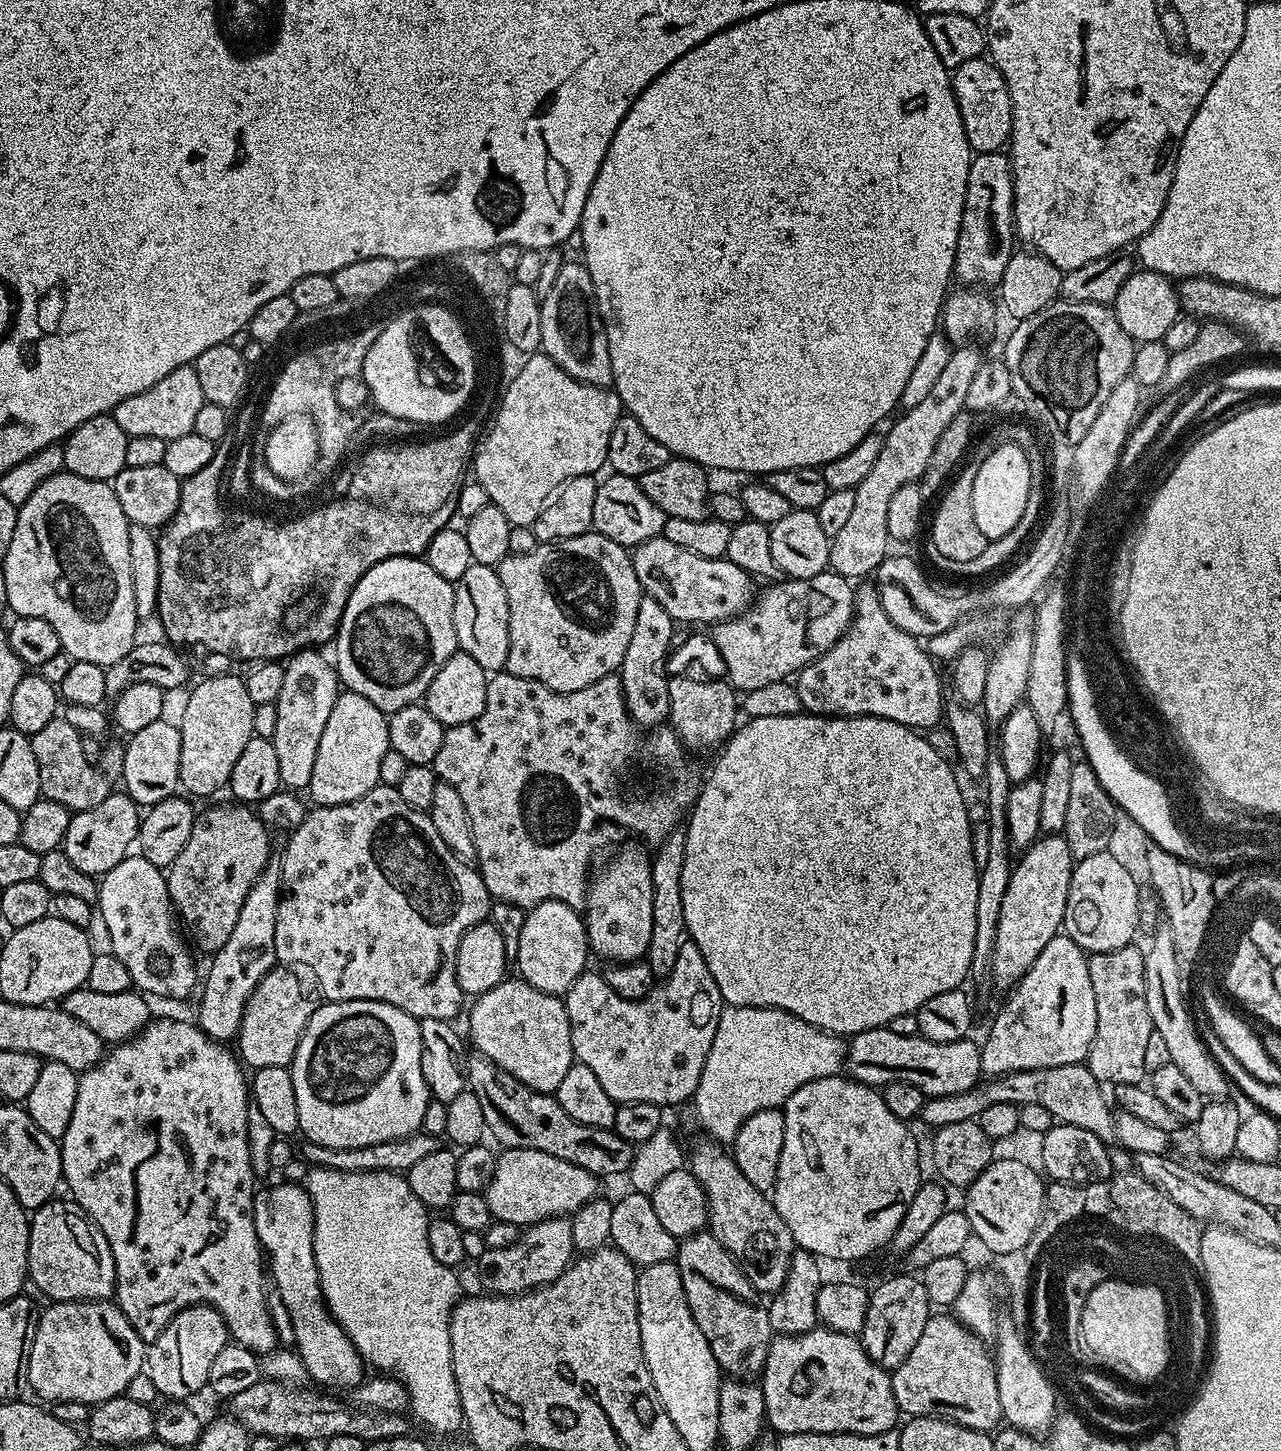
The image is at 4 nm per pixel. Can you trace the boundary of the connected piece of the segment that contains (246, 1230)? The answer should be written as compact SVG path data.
M153 1019L143 1032L139 1032L137 1036L130 1040L125 1040L123 1044L117 1044L105 1055L96 1067L88 1072L83 1073L78 1079L78 1098L74 1102L74 1114L70 1114L70 1126L66 1126L66 1134L59 1137L60 1157L62 1158L62 1180L70 1191L71 1199L76 1201L76 1205L81 1208L92 1220L93 1224L97 1224L102 1230L102 1234L106 1238L106 1242L110 1246L110 1254L114 1254L114 1266L116 1267L116 1291L114 1293L115 1303L120 1305L122 1314L126 1314L126 1318L130 1322L130 1326L134 1326L134 1330L146 1342L154 1341L158 1338L158 1334L162 1334L162 1330L172 1321L177 1314L184 1308L188 1308L191 1304L208 1304L212 1308L218 1310L218 1314L222 1314L222 1318L228 1327L228 1335L235 1343L246 1346L250 1351L257 1354L267 1354L276 1351L278 1347L278 1337L276 1335L276 1327L272 1321L272 1309L270 1307L270 1299L264 1293L264 1280L266 1284L266 1256L260 1246L260 1239L254 1230L254 1202L252 1201L258 1191L258 1183L256 1184L256 1176L252 1173L252 1144L248 1141L248 1108L250 1112L250 1080L246 1075L245 1069L242 1067L241 1061L238 1059L237 1053L232 1052L231 1047L225 1046L219 1040L211 1040L206 1033L200 1029L199 1023L188 1020L156 1020Z

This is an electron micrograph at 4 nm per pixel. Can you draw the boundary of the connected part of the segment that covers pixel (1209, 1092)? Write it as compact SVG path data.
M1160 926L1151 933L1152 945L1144 952L1144 977L1146 978L1146 1006L1150 1010L1153 1029L1162 1034L1169 1051L1171 1064L1178 1066L1188 1081L1206 1098L1224 1098L1229 1094L1230 1081L1218 1062L1210 1054L1202 1038L1195 1030L1195 1023L1188 1022L1183 1006L1186 993L1182 987L1182 973L1175 958L1172 932Z

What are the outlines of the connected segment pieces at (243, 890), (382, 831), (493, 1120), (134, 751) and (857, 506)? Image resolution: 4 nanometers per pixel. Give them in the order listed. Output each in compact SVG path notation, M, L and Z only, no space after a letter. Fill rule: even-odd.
M243 802L231 803L216 804L205 812L197 811L186 847L166 869L172 907L191 943L207 954L215 954L226 946L242 904L250 894L250 886L254 886L273 855L272 844L268 841L270 830L260 821L259 815Z
M379 783L354 802L313 807L305 815L304 821L297 828L291 829L289 836L292 837L284 848L284 856L279 857L282 891L278 902L278 918L274 922L274 950L277 961L284 966L301 964L302 967L308 968L309 974L316 979L316 984L320 987L325 1001L373 1000L386 1002L416 1017L419 1021L426 1018L455 1021L460 1007L462 1012L466 1004L464 991L458 986L456 977L458 942L462 934L466 934L466 930L470 930L476 924L485 923L489 919L494 901L488 895L479 871L471 863L458 859L450 850L450 846L442 842L442 837L438 834L438 830L434 830L434 822L430 822L428 813L419 812L409 806L403 800L399 788L391 788Z
M469 1055L468 1088L478 1098L482 1114L486 1118L486 1129L500 1143L501 1149L542 1150L546 1154L554 1154L554 1158L562 1158L562 1162L582 1166L582 1170L590 1170L590 1174L598 1178L623 1177L627 1173L634 1146L626 1142L626 1138L622 1138L611 1128L586 1126L570 1118L570 1114L566 1114L566 1110L562 1110L562 1106L556 1101L555 1095L539 1092L518 1082L514 1074L506 1074L506 1070L502 1070L485 1056Z
M168 718L150 722L150 726L131 733L128 744L123 745L123 791L137 806L151 806L177 795L180 788L180 763L182 762L182 734Z
M976 346L957 347L950 362L946 362L942 369L941 376L930 389L930 395L918 402L918 406L900 414L904 416L897 415L891 421L892 429L883 433L882 454L878 454L870 474L866 474L866 478L858 482L854 490L854 507L848 521L844 523L840 533L830 537L828 568L831 571L856 582L861 578L871 577L876 567L889 555L886 513L889 512L890 498L902 486L923 481L926 466L930 466L930 454L934 454L934 446L938 446L942 430L946 430L946 426L950 426L950 422L954 422L954 418L965 411L966 393L982 363L979 350L972 347Z

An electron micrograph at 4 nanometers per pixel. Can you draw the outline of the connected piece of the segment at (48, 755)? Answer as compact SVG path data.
M57 718L46 722L42 730L31 736L34 758L38 758L40 795L50 802L60 803L72 814L98 806L113 792L112 780L103 772L103 767L91 764L82 754L81 732L74 730L70 722Z

